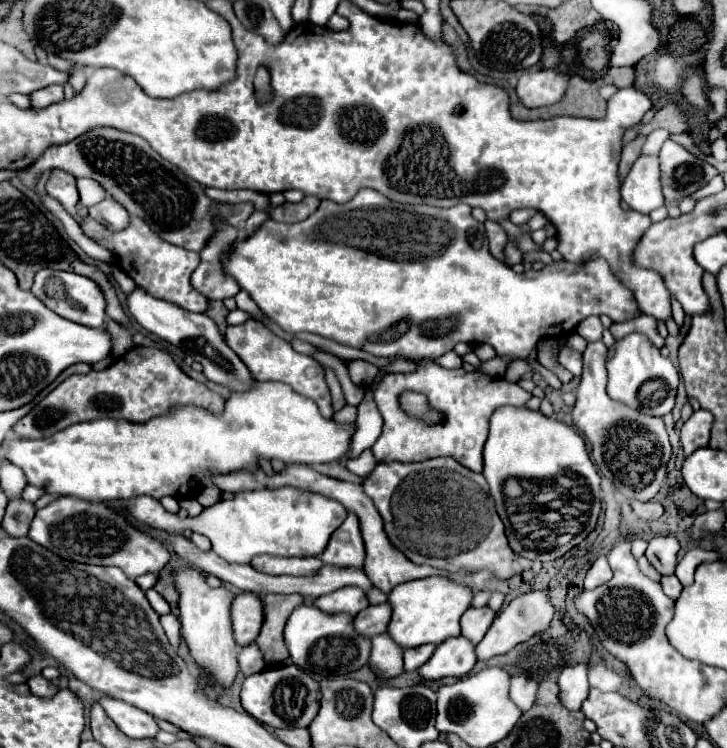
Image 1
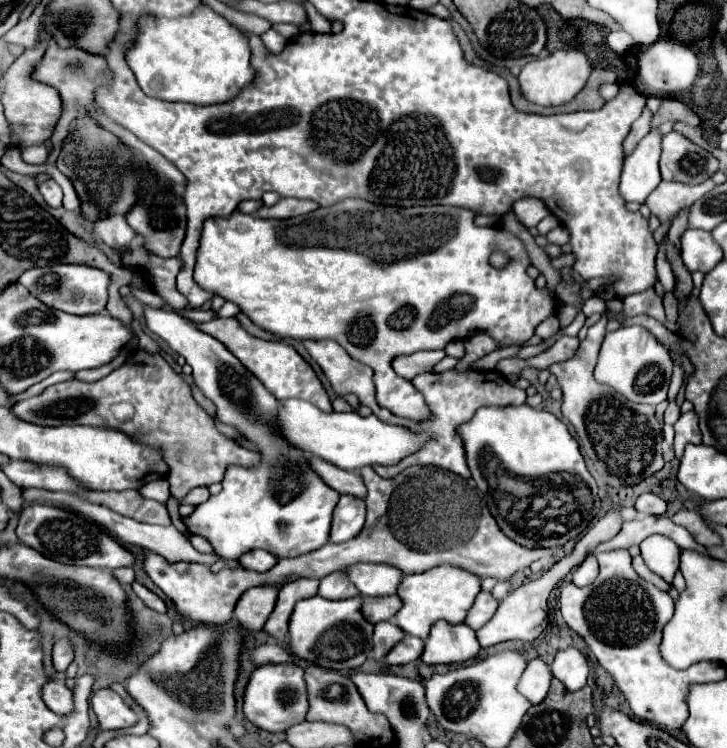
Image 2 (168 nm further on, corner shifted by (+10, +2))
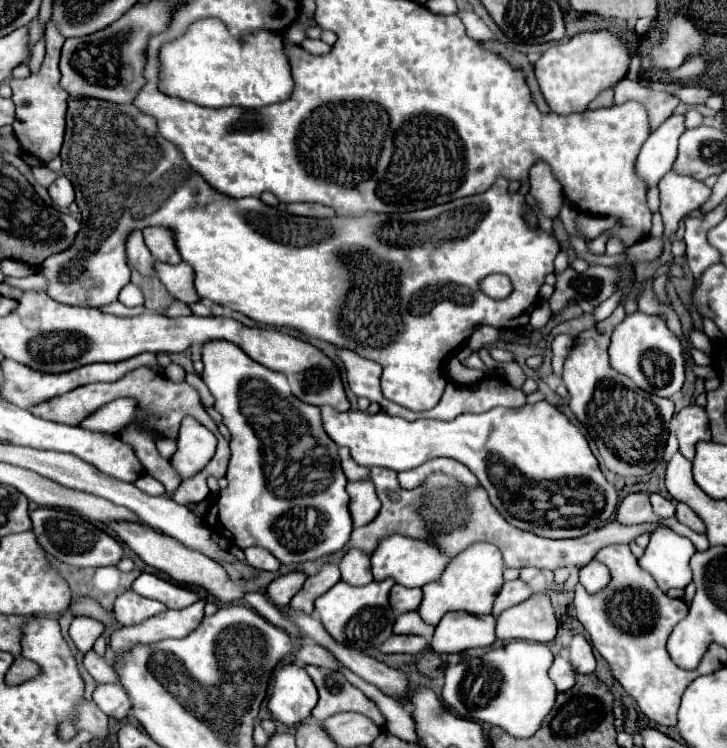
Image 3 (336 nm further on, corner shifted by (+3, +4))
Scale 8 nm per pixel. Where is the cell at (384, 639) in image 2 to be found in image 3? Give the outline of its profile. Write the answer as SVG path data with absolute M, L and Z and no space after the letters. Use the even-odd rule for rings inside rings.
M405 612L397 618L395 626L393 626L395 634L417 634L423 638L431 638L435 632L435 626L423 622L423 618L419 616L419 612Z

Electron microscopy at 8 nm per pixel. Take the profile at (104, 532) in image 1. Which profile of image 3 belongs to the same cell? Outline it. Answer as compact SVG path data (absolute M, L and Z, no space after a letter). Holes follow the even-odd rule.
M37 508L31 512L33 532L41 548L57 558L59 562L77 566L77 568L99 568L99 566L115 566L123 558L123 548L115 538L107 532L99 530L95 524L83 520L73 510L55 510L55 508Z

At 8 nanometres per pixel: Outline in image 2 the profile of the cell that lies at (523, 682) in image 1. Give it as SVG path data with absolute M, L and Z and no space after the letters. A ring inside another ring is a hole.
M530 660L520 676L518 692L524 698L528 698L530 704L540 704L540 700L546 696L550 688L550 680L552 680L552 672L548 664L542 660Z

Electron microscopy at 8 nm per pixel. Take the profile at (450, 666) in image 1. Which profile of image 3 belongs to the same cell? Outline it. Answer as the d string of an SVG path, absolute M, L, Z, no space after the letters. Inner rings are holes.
M449 612L435 628L431 648L441 654L465 652L495 642L495 616L475 616L469 612Z

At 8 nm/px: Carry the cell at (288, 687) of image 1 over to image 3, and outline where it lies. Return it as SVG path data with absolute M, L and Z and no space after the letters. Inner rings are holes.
M285 664L275 670L269 710L277 722L301 724L317 704L317 688L303 666Z

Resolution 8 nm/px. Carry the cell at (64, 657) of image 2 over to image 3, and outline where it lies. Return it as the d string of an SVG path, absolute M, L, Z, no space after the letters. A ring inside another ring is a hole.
M75 616L69 628L69 636L77 644L77 648L85 654L93 648L93 642L103 634L105 624L91 616Z

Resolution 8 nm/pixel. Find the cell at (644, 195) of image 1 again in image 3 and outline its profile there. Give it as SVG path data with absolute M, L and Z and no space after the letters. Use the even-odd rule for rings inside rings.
M673 114L647 138L637 158L637 174L647 182L647 186L657 186L671 170L677 158L677 140L685 130L685 116Z

